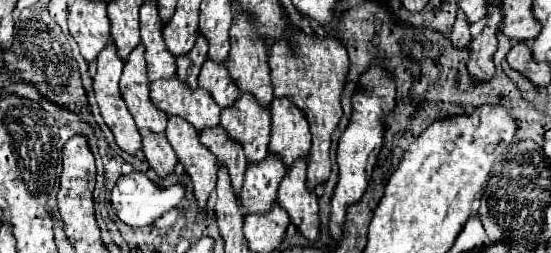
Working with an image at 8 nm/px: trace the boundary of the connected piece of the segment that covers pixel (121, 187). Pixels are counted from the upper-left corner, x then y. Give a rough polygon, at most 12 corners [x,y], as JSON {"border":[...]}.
{"border":[[145,173],[121,175],[111,191],[115,215],[131,227],[185,199],[185,183],[155,185]]}

